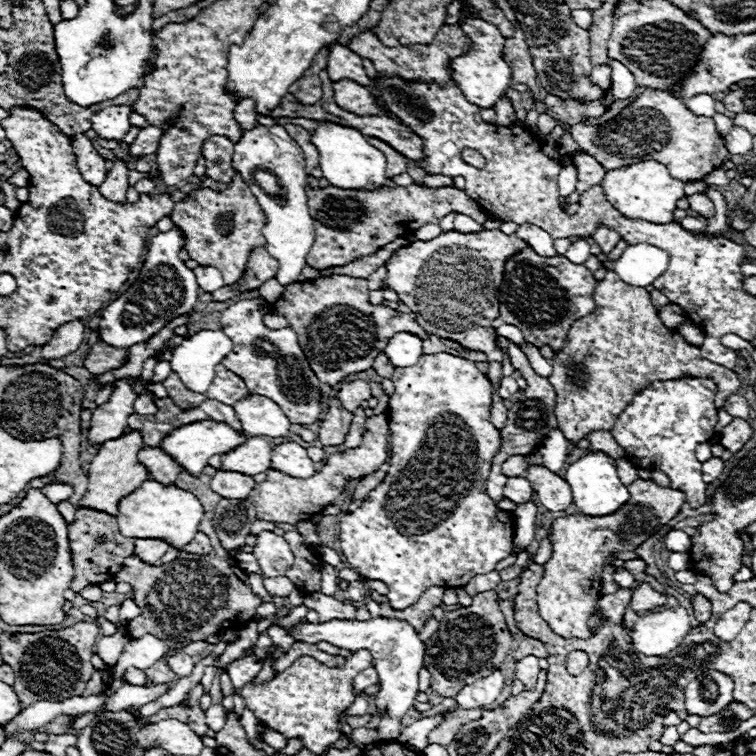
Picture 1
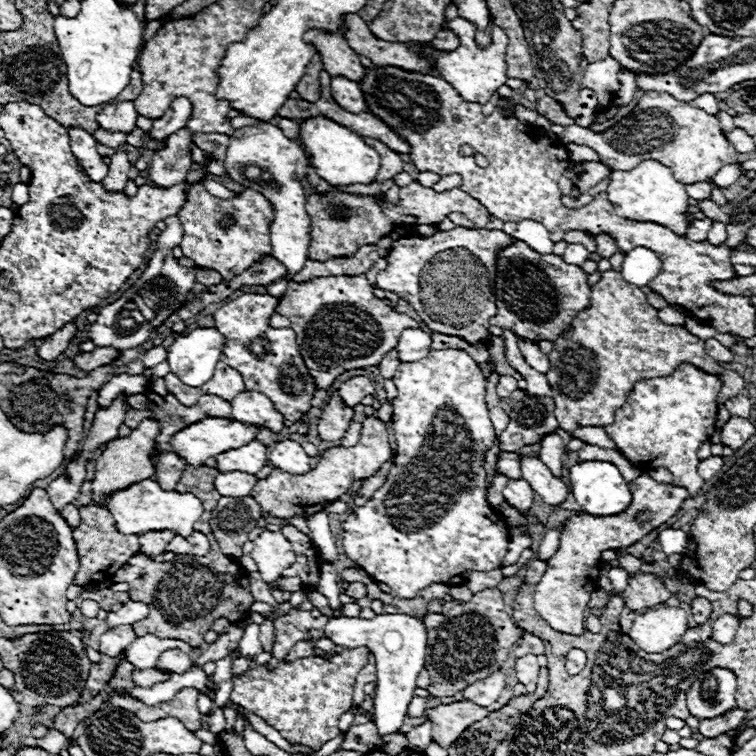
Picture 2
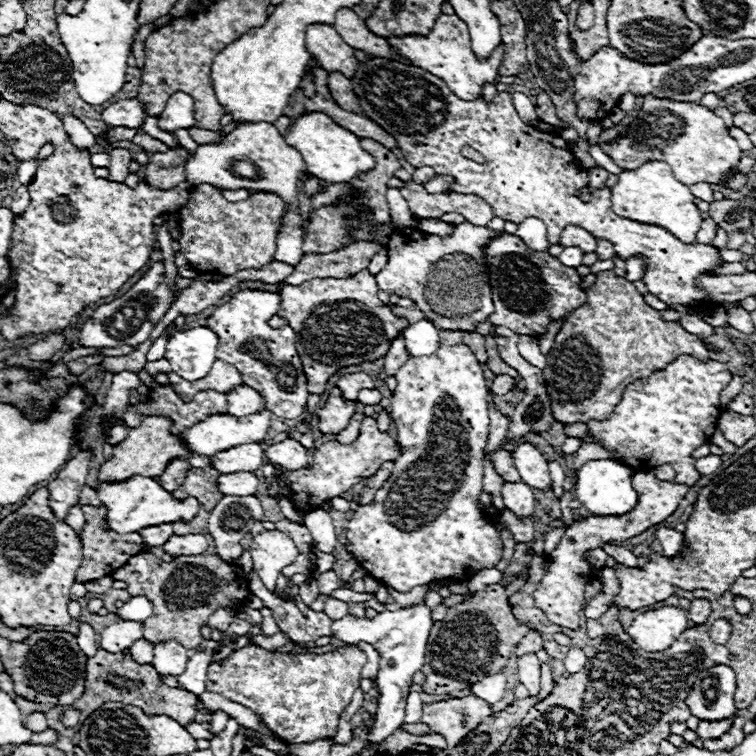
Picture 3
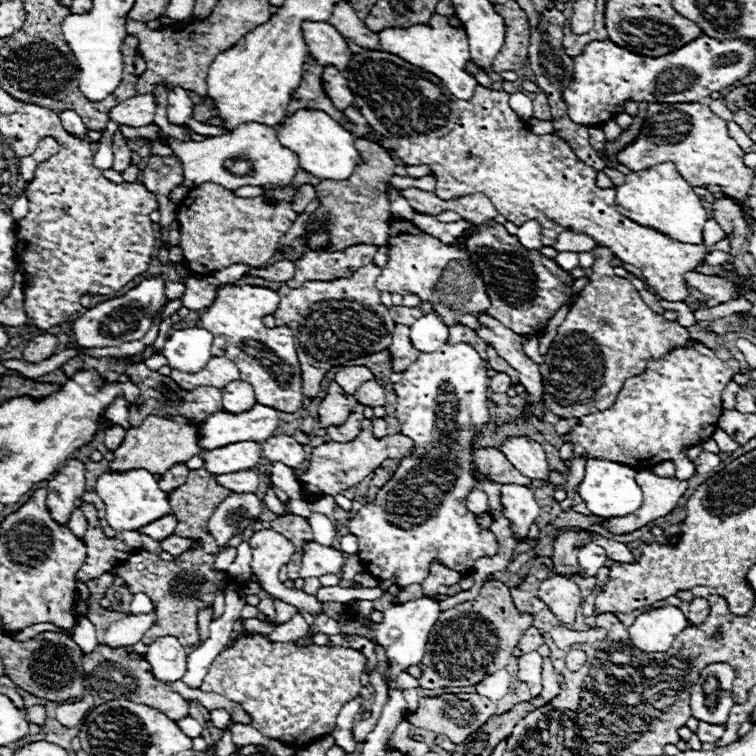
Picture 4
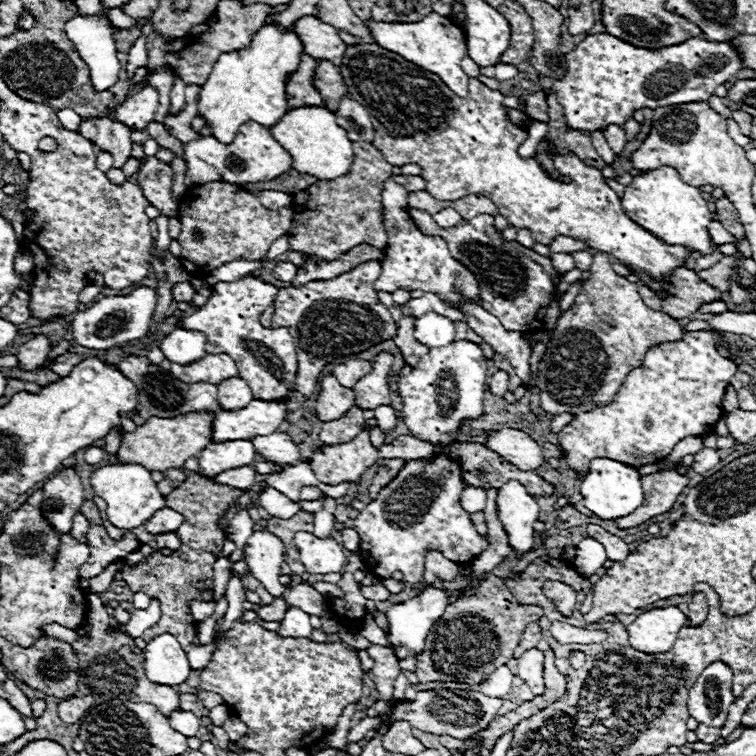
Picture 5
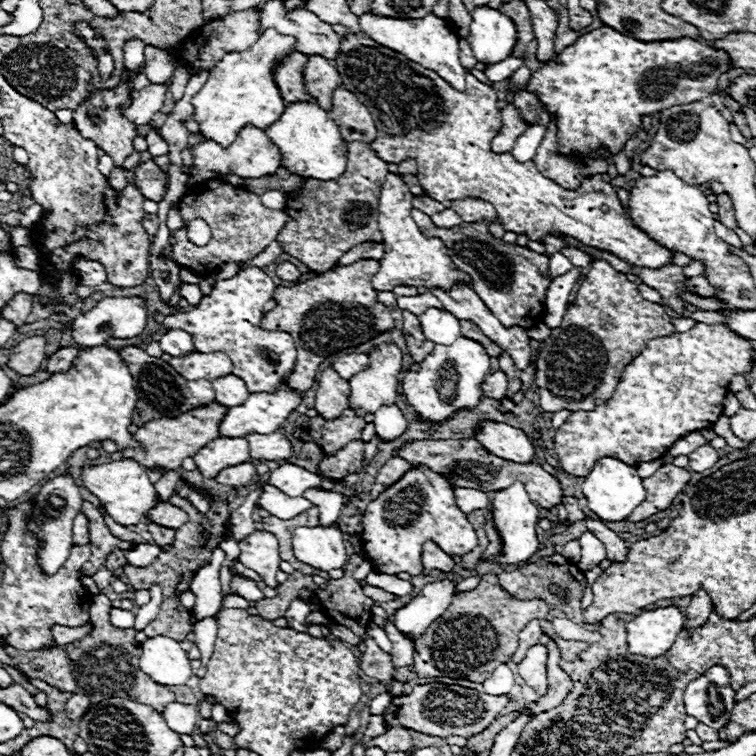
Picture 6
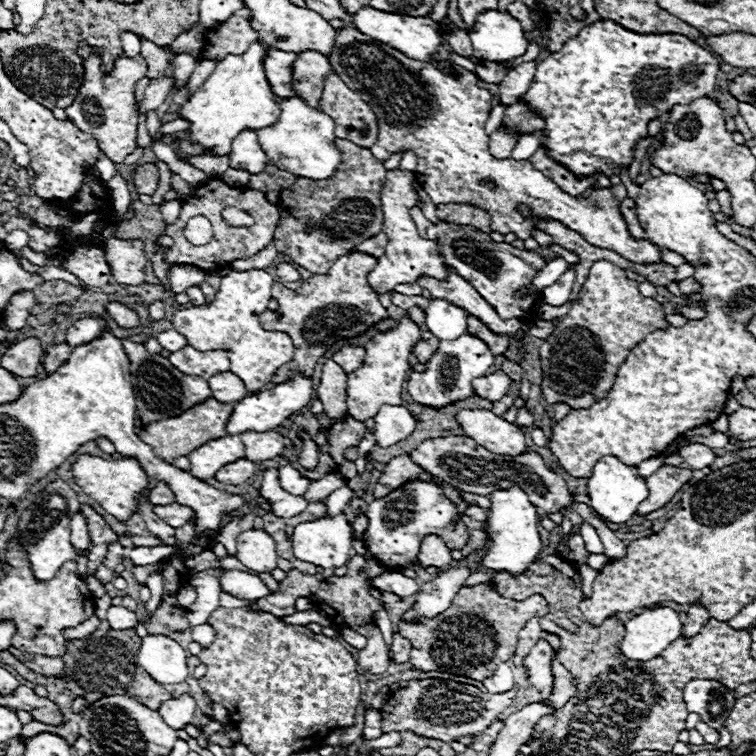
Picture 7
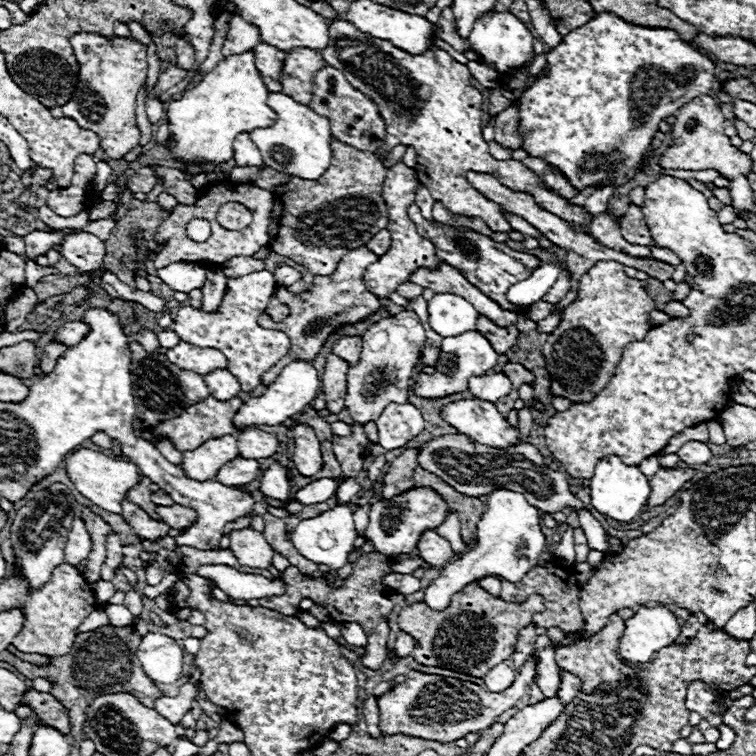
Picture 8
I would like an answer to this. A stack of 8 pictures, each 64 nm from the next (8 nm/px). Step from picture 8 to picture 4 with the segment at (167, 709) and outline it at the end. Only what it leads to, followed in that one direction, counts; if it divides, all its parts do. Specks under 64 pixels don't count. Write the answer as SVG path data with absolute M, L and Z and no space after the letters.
M186 716L186 718L178 720L176 724L178 724L178 728L180 728L188 738L198 738L198 736L202 734L202 724L200 724L196 718L192 718L192 716Z

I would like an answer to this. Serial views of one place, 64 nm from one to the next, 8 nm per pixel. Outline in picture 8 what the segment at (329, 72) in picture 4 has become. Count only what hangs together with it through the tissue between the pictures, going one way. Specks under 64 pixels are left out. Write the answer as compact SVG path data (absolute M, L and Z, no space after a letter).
M292 48L284 50L280 84L282 92L296 98L298 102L310 102L310 86L316 70L326 66L316 50L310 48Z

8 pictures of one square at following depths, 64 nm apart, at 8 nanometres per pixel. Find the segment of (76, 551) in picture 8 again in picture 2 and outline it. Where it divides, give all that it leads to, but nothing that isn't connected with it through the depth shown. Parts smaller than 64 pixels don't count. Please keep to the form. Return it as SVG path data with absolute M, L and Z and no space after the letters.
M68 504L68 506L64 506L64 510L62 510L62 516L64 516L64 520L68 522L68 526L72 526L72 528L80 526L80 512L78 512L78 508L76 508L74 504Z

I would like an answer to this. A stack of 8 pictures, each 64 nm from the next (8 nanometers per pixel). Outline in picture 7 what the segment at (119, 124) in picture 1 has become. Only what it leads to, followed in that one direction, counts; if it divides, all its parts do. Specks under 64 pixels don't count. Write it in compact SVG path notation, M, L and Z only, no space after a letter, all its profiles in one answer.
M162 76L158 80L150 80L150 86L146 88L144 102L142 102L142 112L146 114L154 108L160 108L172 86L174 86L174 76Z

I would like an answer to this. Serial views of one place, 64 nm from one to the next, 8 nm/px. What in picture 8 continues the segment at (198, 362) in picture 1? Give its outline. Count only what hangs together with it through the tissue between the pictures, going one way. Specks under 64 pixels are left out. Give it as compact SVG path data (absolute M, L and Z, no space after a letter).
M164 330L164 332L158 332L158 342L162 348L172 348L180 342L180 336L172 330Z

